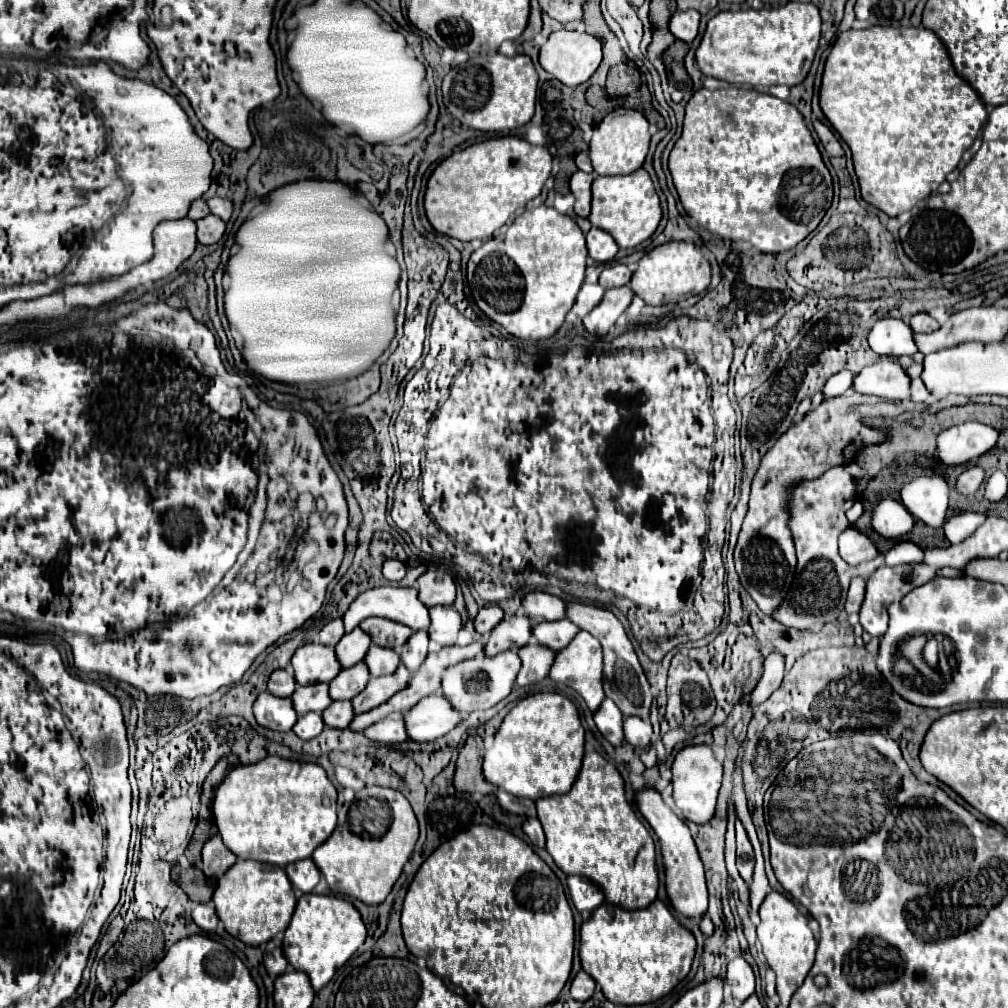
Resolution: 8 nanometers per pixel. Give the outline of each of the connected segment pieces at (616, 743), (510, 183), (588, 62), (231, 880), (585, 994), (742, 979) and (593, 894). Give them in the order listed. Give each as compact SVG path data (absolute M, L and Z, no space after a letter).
M611 699L603 701L599 713L595 713L595 725L613 747L621 747L625 743L623 715L619 713L619 707Z
M501 137L475 143L453 153L435 167L425 193L427 219L435 231L459 241L470 241L475 252L489 239L505 235L509 225L521 217L541 193L549 175L551 153L543 145L531 145L520 137Z
M565 29L551 33L539 53L541 67L569 87L585 83L597 71L601 59L603 59L603 51L601 51L599 39L595 39L593 35L589 35L585 31L565 31Z
M239 859L217 883L213 903L225 929L249 945L261 945L271 941L277 933L283 933L293 917L297 897L293 885L279 869L279 865L267 865L263 861L243 861Z
M579 971L571 983L571 997L577 1001L587 1001L591 999L593 991L595 991L595 981L585 971Z
M737 957L729 963L725 983L727 987L731 987L731 997L737 1005L741 1005L747 997L755 993L755 975L743 957Z
M571 875L567 879L567 885L569 885L569 893L571 893L571 899L577 911L595 911L605 901L603 891L595 883L583 877Z

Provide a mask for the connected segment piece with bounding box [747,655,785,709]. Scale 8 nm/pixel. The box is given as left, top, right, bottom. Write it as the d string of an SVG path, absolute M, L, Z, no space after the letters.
M769 655L765 659L765 671L763 677L759 679L757 687L751 691L749 695L749 705L751 709L755 709L759 703L763 703L775 689L779 689L781 679L783 679L785 671L783 671L783 657L781 655Z

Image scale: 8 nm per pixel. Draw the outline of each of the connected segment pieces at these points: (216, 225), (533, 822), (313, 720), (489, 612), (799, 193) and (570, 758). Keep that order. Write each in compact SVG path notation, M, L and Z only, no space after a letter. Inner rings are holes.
M207 215L205 219L197 221L197 239L203 245L219 243L223 233L225 233L225 223L215 215Z
M533 817L533 819L525 819L525 823L523 823L523 831L525 831L525 835L529 837L529 841L531 841L533 845L537 845L537 847L545 847L543 827L541 827L541 823L539 823L537 817Z
M307 713L307 715L299 717L297 723L295 723L295 727L293 727L293 731L297 733L297 737L303 739L303 741L315 739L323 729L325 729L325 723L323 723L321 713Z
M489 605L489 607L481 607L479 615L475 617L475 631L481 635L491 633L491 629L495 629L499 625L499 621L503 621L505 613L499 605Z
M699 89L687 103L683 133L669 155L669 171L689 217L697 219L709 233L723 239L749 241L763 253L791 251L817 229L833 201L831 173L823 163L803 115L791 103L769 93L757 93L755 89ZM797 173L813 173L813 183L805 183L805 175Z
M535 693L519 701L503 719L493 747L485 753L483 775L515 797L541 799L563 795L575 783L585 745L585 729L577 707L559 693Z

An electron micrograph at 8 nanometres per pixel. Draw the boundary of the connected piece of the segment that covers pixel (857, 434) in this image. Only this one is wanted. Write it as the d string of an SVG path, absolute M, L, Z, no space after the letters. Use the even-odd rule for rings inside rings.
M856 392L831 397L821 401L817 409L811 409L807 415L803 415L801 421L793 423L791 429L787 429L779 437L779 441L763 455L761 465L751 483L749 511L743 521L739 541L735 545L735 569L741 579L741 585L765 615L771 615L771 609L775 609L785 597L793 581L797 563L791 533L787 529L787 487L803 479L821 477L827 469L835 465L849 463L865 445L883 443L885 433L861 425L863 417L895 417L911 409L925 409L925 405L915 405L909 401L885 401ZM765 545L767 549L771 549L773 545L779 547L783 559L763 559Z

